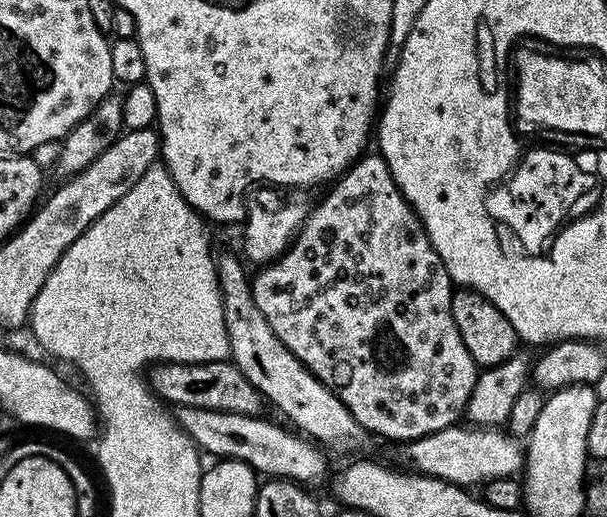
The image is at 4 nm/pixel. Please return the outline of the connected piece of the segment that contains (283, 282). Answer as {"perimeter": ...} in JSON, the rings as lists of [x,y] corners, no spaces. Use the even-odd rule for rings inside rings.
{"perimeter":[[[363,155],[329,186],[330,194],[313,210],[307,212],[302,228],[286,247],[286,252],[280,257],[275,257],[269,265],[263,265],[253,274],[252,288],[256,307],[264,311],[264,319],[276,331],[276,335],[324,383],[334,394],[348,407],[348,411],[356,419],[356,423],[362,426],[367,434],[379,433],[390,441],[405,443],[414,441],[424,435],[432,435],[432,431],[446,429],[455,424],[465,414],[466,404],[474,390],[474,384],[478,381],[479,366],[474,364],[472,355],[468,355],[468,347],[464,347],[464,339],[460,339],[460,331],[456,331],[456,323],[452,323],[452,307],[450,295],[452,282],[440,255],[432,247],[428,239],[426,229],[416,211],[406,202],[400,187],[392,179],[392,171],[388,171],[388,163],[381,155]]]}

